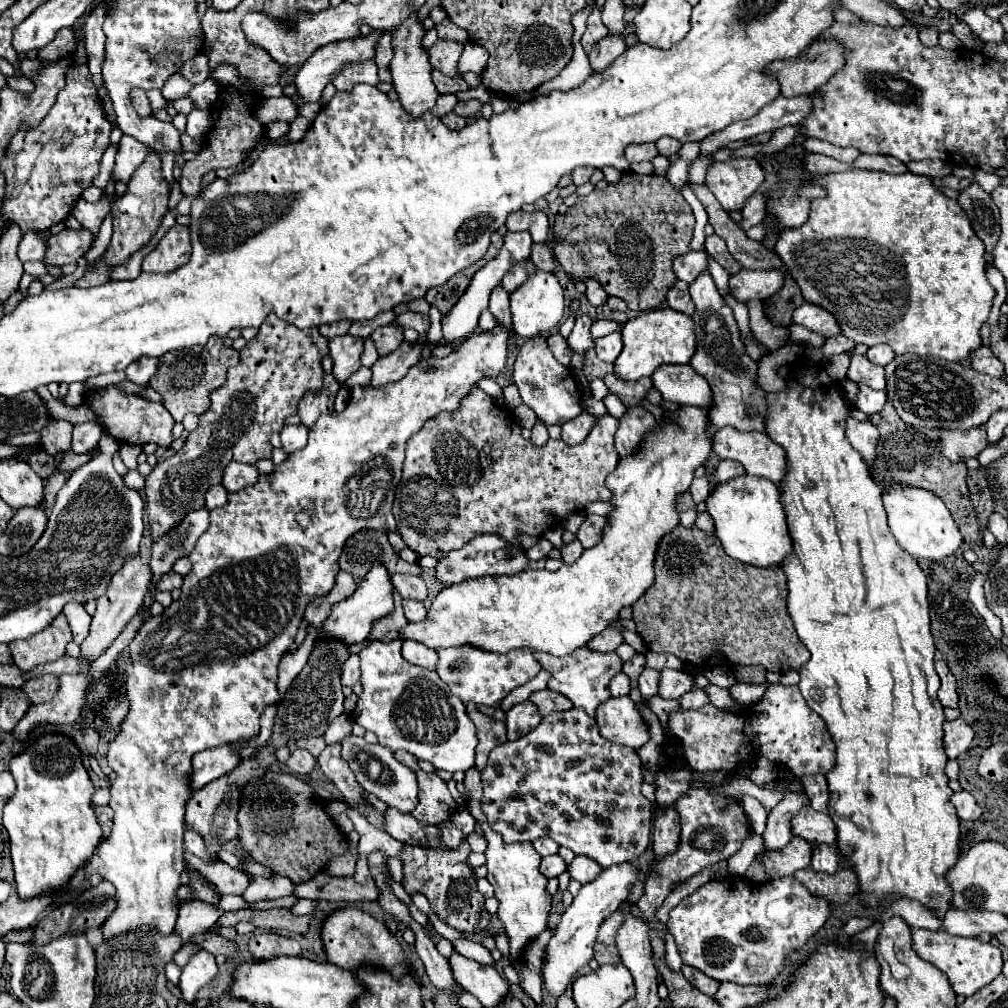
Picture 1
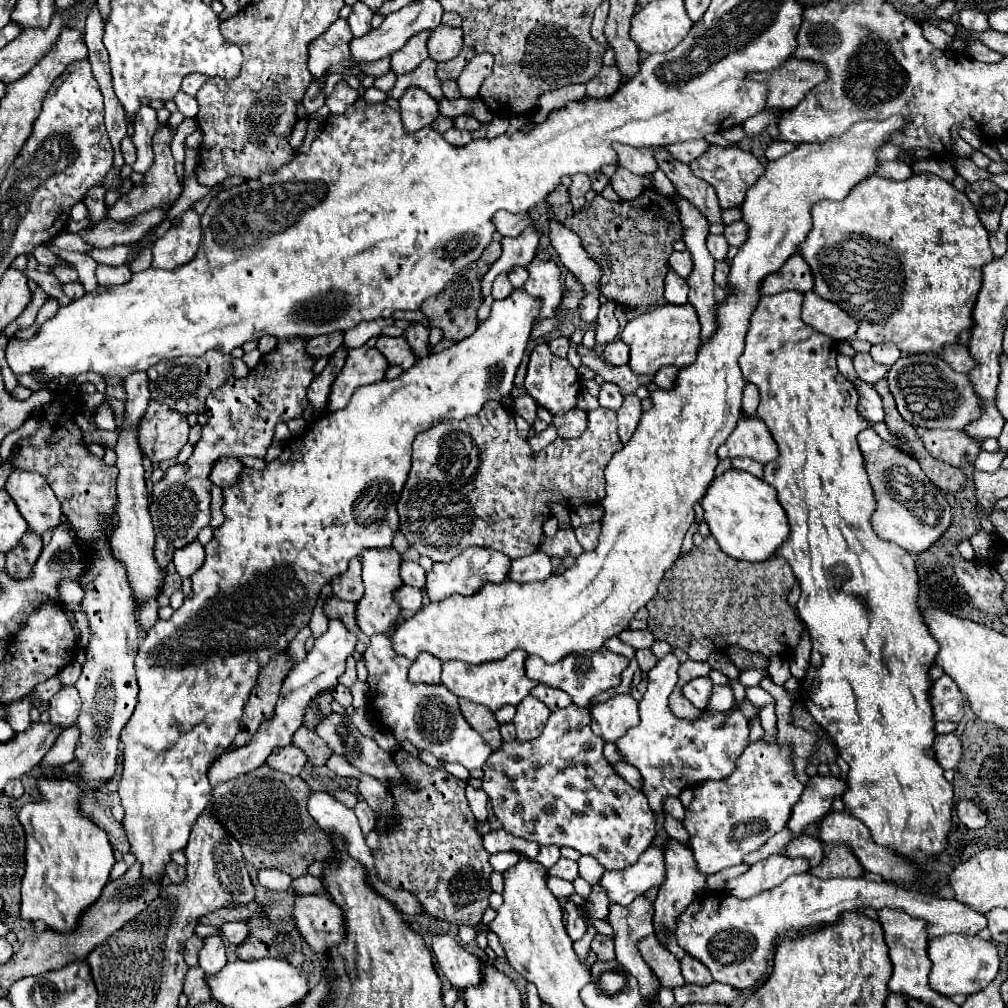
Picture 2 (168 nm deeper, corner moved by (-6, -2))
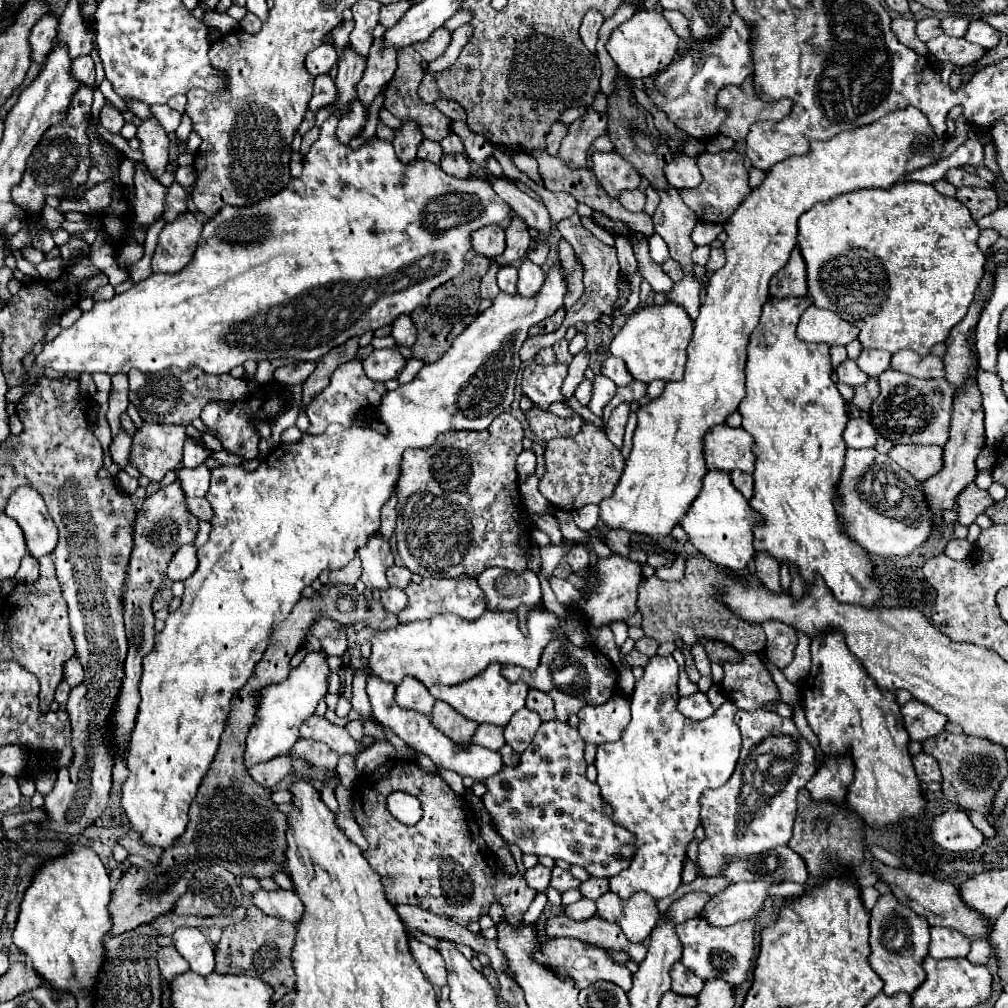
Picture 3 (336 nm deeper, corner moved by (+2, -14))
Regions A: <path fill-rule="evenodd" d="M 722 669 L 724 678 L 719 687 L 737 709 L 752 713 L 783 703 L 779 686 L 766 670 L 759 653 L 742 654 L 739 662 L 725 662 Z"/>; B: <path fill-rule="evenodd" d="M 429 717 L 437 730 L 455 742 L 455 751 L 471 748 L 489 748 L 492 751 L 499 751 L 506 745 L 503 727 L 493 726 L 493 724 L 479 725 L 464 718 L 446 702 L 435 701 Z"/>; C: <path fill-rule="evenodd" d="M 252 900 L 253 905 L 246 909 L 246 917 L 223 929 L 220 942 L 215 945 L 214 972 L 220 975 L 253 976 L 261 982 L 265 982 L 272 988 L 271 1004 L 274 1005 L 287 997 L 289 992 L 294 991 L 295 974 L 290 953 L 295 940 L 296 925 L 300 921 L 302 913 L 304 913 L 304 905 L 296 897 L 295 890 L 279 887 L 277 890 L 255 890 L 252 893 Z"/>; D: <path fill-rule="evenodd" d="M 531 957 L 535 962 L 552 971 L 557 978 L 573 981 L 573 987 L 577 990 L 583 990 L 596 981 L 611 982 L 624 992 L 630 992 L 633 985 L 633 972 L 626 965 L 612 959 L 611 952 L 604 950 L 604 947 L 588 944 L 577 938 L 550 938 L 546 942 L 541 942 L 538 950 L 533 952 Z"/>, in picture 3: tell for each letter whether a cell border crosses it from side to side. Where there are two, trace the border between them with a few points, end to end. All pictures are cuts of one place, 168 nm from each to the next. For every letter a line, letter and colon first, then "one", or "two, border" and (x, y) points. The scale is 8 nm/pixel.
A: one
B: two, border (478, 724), (468, 741), (455, 743)
C: two, border (253, 905), (263, 913), (285, 919), (295, 925)
D: one

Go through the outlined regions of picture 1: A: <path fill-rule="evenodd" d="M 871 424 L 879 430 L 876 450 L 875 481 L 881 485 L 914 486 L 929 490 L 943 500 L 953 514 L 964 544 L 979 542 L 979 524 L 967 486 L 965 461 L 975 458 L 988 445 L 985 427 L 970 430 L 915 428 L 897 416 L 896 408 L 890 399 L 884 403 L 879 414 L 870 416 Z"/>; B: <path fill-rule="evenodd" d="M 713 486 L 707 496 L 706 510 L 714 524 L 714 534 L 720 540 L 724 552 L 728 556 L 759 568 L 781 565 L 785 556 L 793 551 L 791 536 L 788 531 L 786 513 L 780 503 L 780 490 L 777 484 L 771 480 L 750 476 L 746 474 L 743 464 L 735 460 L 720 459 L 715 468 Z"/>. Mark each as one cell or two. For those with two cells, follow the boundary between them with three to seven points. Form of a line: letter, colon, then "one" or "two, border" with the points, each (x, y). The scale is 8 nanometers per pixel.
A: two, border (937, 431), (936, 436), (941, 453), (951, 461), (964, 462)
B: two, border (744, 473), (728, 479), (713, 486)

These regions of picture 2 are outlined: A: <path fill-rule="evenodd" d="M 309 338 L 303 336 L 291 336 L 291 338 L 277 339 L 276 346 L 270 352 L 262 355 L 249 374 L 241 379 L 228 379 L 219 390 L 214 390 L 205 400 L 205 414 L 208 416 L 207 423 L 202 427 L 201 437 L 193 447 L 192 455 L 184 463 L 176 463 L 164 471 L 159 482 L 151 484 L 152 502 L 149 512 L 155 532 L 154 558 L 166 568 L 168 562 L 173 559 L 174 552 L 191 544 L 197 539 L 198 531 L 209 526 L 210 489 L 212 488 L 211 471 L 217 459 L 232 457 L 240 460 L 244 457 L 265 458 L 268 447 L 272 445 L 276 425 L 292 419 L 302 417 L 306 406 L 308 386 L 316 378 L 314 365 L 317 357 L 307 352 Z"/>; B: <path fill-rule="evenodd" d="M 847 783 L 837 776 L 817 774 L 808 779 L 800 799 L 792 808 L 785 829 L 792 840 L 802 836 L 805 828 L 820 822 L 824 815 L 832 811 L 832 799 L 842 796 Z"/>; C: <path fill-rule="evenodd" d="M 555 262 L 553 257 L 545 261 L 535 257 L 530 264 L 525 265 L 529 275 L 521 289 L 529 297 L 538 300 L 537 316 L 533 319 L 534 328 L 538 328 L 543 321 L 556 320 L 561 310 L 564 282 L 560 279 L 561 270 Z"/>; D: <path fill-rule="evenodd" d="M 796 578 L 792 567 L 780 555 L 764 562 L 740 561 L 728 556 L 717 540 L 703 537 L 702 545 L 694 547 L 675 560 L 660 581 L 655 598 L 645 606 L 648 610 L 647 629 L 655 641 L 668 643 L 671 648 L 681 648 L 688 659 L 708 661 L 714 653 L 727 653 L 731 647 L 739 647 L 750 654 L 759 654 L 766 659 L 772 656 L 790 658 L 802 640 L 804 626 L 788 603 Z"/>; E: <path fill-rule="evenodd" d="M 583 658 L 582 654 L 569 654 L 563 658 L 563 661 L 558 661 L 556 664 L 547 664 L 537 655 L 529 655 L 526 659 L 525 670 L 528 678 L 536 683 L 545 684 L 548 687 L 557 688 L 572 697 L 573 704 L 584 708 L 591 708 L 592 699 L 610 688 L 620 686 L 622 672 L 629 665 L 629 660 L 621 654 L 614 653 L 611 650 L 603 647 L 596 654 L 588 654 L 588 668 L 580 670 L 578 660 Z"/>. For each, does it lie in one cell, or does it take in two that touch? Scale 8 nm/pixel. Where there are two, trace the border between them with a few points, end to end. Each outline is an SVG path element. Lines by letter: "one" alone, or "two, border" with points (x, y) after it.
A: one
B: one
C: one
D: one
E: one

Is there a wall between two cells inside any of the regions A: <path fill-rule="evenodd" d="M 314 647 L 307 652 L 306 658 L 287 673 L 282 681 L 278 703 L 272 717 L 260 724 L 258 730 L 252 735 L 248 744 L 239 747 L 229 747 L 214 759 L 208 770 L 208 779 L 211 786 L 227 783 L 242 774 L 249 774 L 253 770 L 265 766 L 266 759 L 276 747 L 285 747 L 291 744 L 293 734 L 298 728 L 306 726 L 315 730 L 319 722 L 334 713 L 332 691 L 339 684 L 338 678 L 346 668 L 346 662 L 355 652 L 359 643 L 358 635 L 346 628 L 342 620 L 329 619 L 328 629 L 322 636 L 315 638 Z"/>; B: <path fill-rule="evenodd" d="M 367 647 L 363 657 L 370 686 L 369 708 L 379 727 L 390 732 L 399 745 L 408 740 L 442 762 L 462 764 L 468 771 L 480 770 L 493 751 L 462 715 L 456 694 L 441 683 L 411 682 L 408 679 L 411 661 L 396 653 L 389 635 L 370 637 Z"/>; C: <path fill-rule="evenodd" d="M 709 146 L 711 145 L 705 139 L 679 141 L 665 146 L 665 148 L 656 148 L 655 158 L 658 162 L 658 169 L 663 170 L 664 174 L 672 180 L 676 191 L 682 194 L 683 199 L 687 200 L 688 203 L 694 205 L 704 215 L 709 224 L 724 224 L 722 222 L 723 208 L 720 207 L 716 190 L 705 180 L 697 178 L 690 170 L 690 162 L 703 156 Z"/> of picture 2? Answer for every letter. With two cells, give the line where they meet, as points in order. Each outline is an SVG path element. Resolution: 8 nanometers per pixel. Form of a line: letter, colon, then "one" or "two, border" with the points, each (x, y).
A: two, border (332, 689), (320, 690), (305, 706), (302, 715), (303, 725)
B: one
C: two, border (665, 148), (669, 155), (689, 165)

